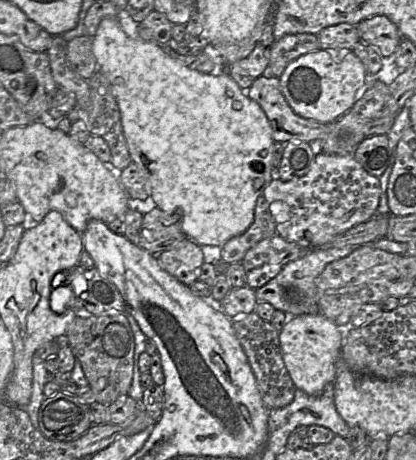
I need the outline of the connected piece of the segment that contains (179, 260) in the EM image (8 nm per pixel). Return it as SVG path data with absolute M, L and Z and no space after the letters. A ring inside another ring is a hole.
M188 238L174 248L154 256L166 272L187 286L199 279L201 266L205 260L201 247Z

